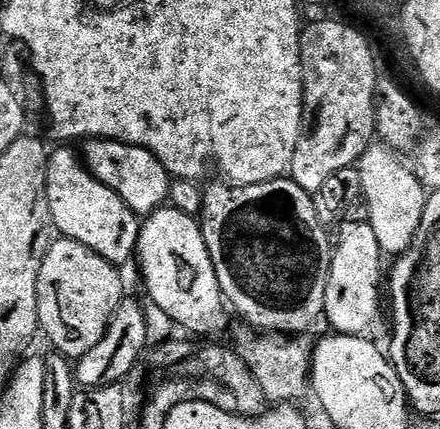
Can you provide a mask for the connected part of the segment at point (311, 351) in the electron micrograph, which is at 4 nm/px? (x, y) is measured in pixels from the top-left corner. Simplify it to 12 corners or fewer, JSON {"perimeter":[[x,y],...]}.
{"perimeter":[[242,328],[234,349],[268,403],[311,384],[316,339]]}

